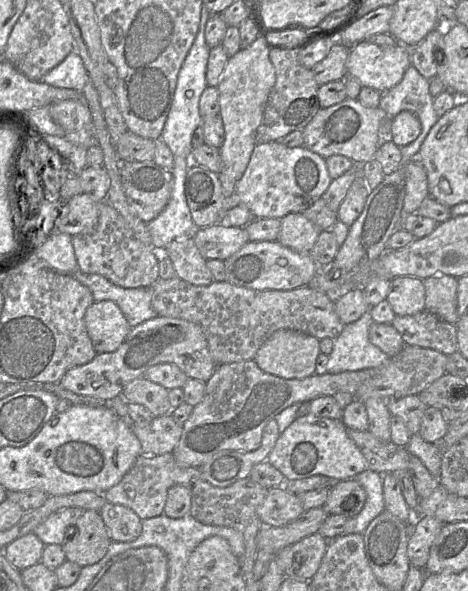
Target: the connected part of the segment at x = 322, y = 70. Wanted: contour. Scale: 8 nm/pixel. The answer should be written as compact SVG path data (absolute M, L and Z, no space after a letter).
M333 41L327 56L311 69L319 86L332 81L344 80L347 75L346 61L349 48L341 42Z

